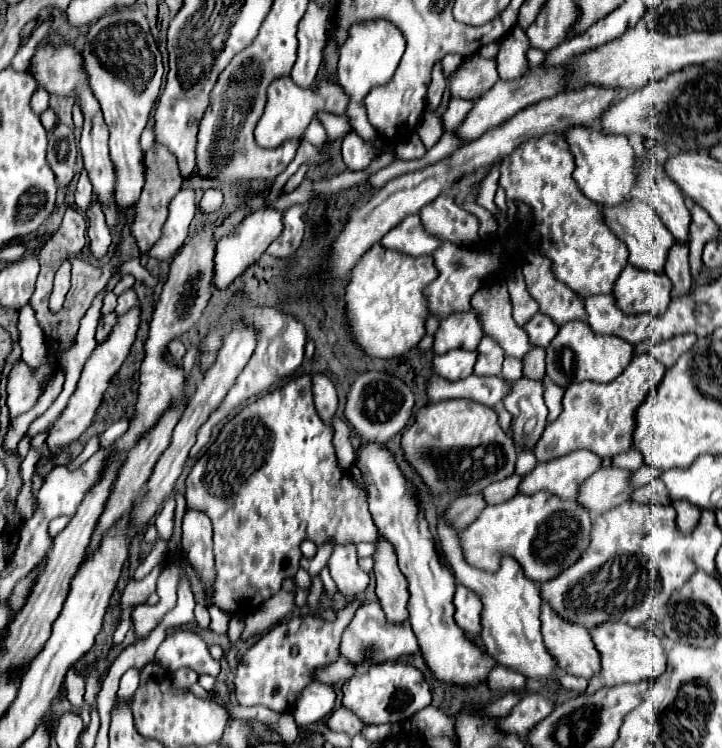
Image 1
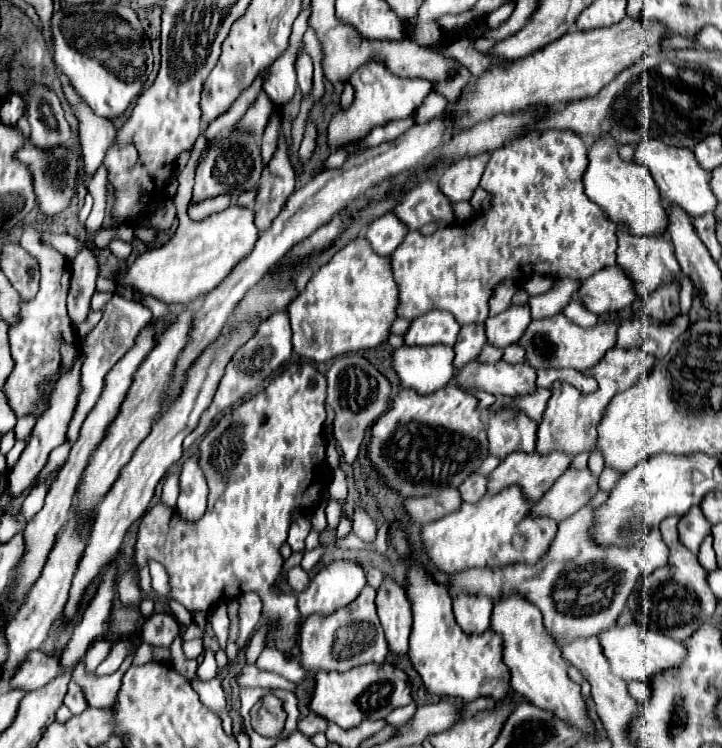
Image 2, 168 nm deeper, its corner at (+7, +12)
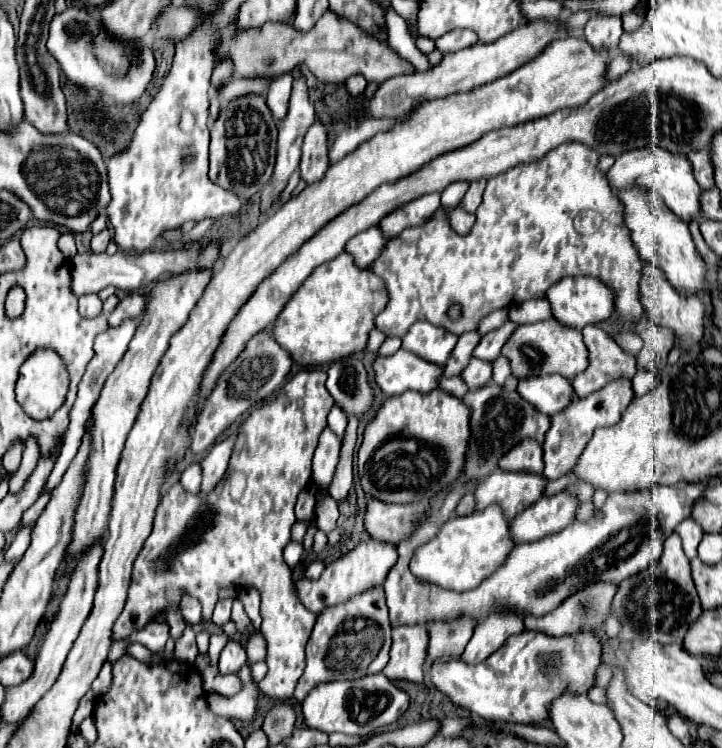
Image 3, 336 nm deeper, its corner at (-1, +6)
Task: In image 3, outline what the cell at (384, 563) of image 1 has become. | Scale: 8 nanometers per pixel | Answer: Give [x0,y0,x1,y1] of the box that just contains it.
[384,626,428,684]

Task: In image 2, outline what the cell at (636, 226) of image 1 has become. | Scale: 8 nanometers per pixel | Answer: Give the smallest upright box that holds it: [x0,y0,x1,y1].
[618,228,680,298]

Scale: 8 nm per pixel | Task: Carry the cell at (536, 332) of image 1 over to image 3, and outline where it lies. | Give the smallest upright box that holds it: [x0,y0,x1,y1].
[474,322,516,362]

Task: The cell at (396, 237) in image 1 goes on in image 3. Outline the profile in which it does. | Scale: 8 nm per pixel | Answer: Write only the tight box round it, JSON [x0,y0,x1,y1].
[344,228,386,268]

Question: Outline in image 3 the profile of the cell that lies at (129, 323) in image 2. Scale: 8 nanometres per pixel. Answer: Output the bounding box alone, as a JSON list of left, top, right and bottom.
[44,318,138,492]

